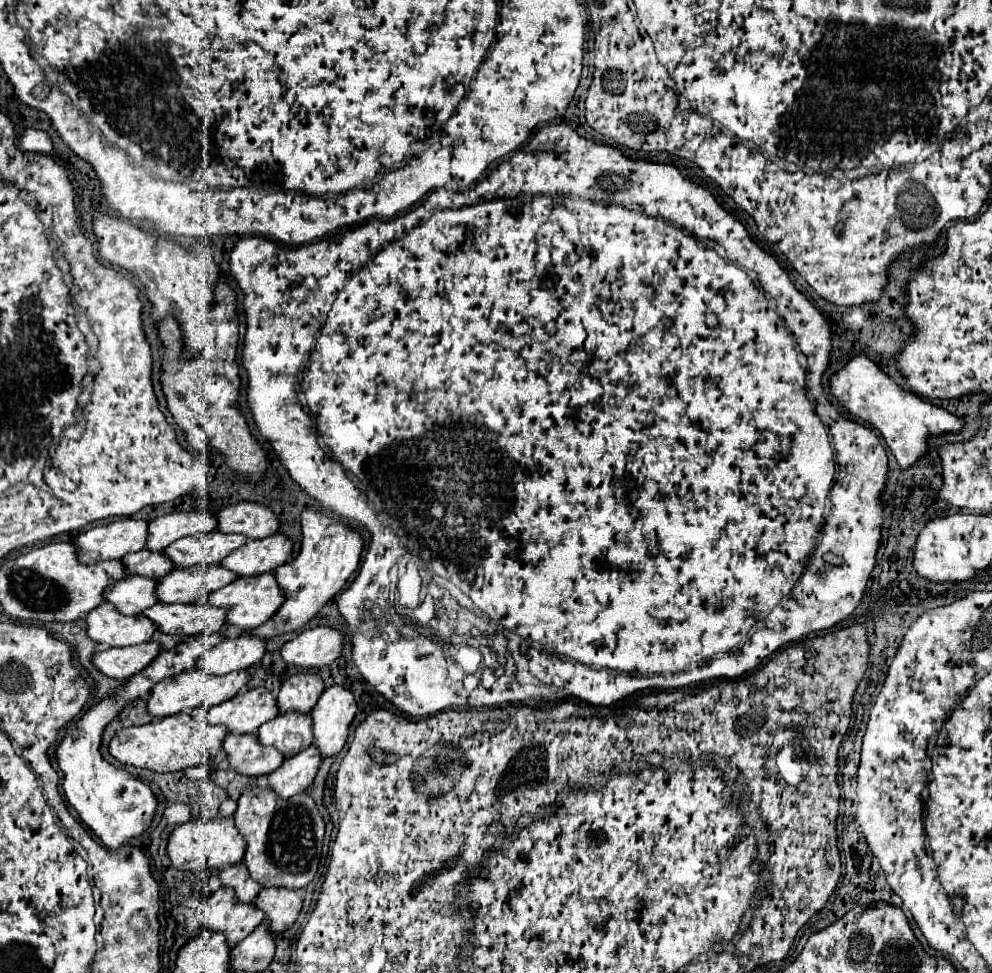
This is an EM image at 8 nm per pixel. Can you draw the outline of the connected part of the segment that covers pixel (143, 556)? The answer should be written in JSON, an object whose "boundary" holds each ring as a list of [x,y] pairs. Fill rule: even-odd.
{"boundary":[[[139,550],[133,554],[127,554],[123,560],[123,566],[129,574],[139,574],[139,576],[147,576],[147,578],[163,578],[173,570],[171,560],[161,554],[161,552],[149,552],[149,550]]]}

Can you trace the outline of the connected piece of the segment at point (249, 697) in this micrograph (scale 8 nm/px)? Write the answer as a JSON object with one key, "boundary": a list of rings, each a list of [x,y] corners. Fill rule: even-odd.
{"boundary":[[[253,688],[213,706],[207,712],[209,724],[223,724],[233,734],[255,734],[255,730],[279,714],[277,702],[267,688]]]}

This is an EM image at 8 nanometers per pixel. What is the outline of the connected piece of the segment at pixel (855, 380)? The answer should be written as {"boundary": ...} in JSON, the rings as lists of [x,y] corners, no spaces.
{"boundary":[[[863,354],[851,358],[839,372],[835,372],[829,378],[829,390],[833,398],[847,402],[845,408],[853,416],[861,418],[883,436],[885,444],[889,446],[891,454],[895,456],[901,468],[915,464],[927,452],[929,436],[943,434],[943,432],[959,432],[963,428],[961,418],[901,388],[891,378],[887,378],[875,362],[871,362]]]}

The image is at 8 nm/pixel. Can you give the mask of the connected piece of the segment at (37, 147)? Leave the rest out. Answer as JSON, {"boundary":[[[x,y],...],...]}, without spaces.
{"boundary":[[[33,128],[19,132],[18,146],[23,152],[37,152],[37,154],[49,154],[53,148],[47,132]]]}

